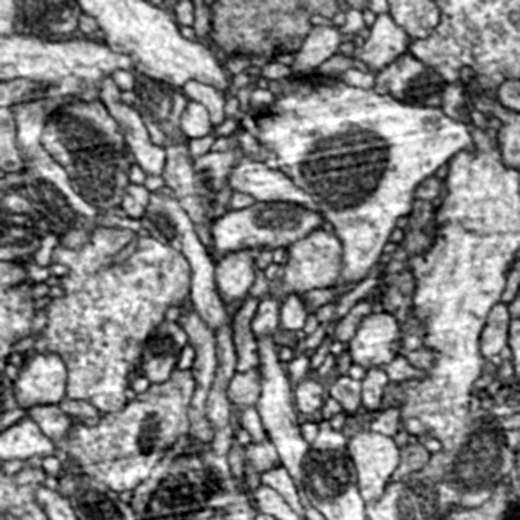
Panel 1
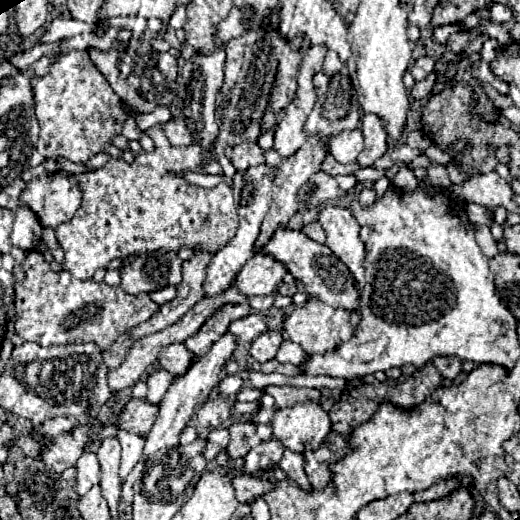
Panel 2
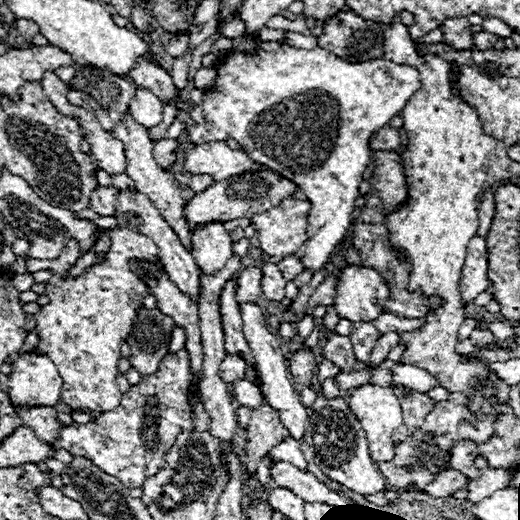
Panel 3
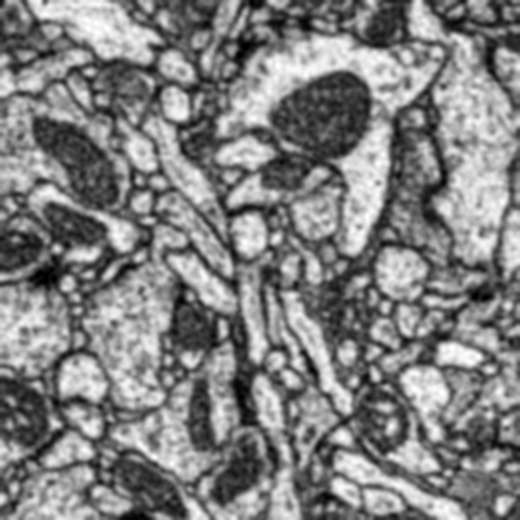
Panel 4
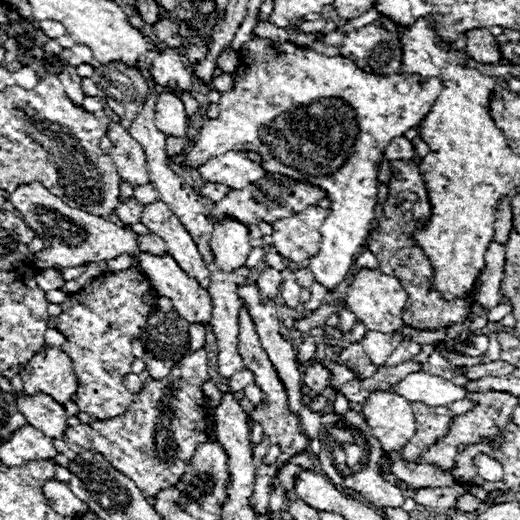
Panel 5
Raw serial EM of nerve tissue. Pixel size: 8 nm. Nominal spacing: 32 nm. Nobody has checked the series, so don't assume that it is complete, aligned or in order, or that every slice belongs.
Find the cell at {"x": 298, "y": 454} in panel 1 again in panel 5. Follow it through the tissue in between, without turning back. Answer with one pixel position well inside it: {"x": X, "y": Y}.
{"x": 266, "y": 319}

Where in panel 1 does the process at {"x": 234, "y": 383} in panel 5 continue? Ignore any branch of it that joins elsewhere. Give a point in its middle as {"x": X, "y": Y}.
{"x": 245, "y": 388}

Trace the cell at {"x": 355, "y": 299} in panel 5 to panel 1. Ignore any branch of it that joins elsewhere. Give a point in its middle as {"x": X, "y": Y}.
{"x": 375, "y": 342}

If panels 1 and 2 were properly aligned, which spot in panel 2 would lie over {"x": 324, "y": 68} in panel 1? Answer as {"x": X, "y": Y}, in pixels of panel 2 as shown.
{"x": 471, "y": 208}

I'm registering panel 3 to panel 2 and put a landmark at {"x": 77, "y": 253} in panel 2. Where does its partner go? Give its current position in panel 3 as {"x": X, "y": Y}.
{"x": 94, "y": 394}

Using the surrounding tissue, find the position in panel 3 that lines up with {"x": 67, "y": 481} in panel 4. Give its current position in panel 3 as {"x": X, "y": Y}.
{"x": 14, "y": 477}

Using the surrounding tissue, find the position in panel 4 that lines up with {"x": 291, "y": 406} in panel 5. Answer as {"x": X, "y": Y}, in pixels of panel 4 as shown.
{"x": 324, "y": 384}

